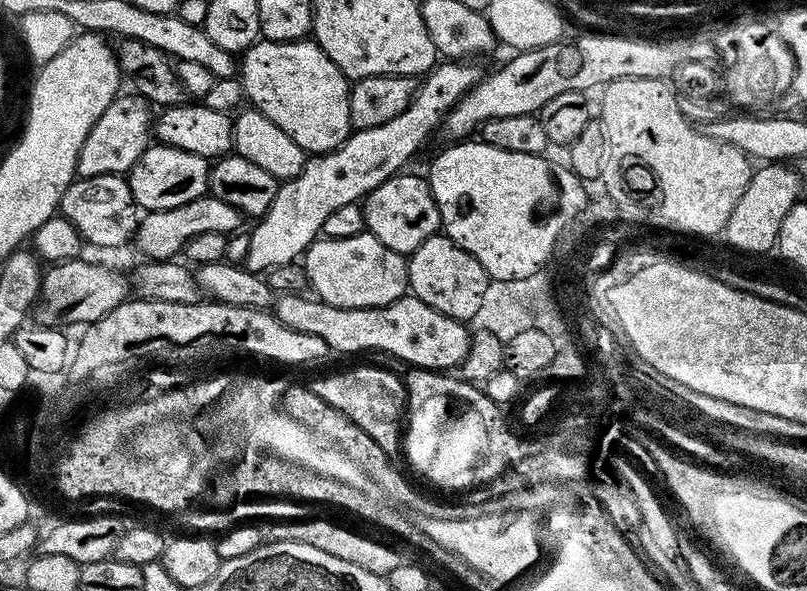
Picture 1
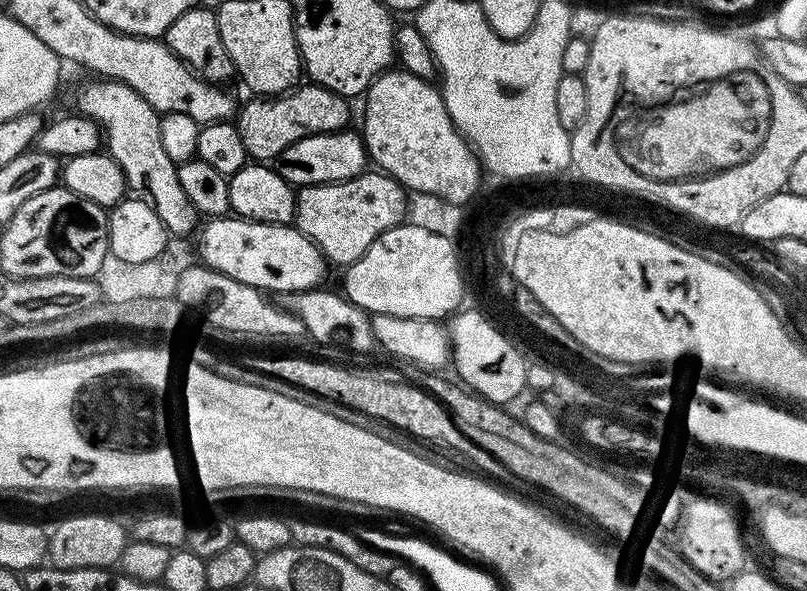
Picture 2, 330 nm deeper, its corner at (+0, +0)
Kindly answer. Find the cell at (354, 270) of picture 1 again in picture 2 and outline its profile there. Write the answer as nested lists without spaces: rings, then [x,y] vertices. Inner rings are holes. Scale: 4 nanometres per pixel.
[[[212,218],[207,221],[208,225],[201,227],[200,236],[200,260],[199,263],[206,268],[229,275],[246,286],[263,290],[265,293],[310,291],[319,289],[325,282],[324,275],[330,271],[330,265],[324,258],[320,247],[306,234],[302,234],[299,228],[288,224],[260,224],[252,223],[241,218]]]

